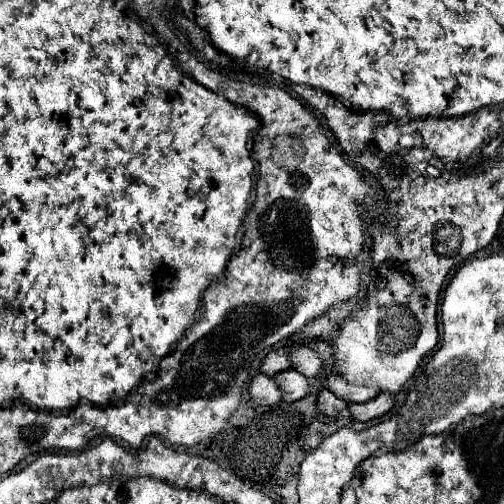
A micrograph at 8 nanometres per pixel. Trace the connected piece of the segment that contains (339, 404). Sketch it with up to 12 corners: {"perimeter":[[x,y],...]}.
{"perimeter":[[320,390],[318,408],[330,418],[350,418],[348,404]]}

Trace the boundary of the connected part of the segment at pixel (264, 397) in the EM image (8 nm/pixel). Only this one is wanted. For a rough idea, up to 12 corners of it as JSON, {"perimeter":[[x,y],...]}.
{"perimeter":[[256,374],[248,390],[258,404],[280,404],[272,376]]}

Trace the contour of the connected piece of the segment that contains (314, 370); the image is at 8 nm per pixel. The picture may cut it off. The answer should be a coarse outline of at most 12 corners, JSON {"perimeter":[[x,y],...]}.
{"perimeter":[[308,346],[292,348],[292,368],[318,378],[324,362]]}

